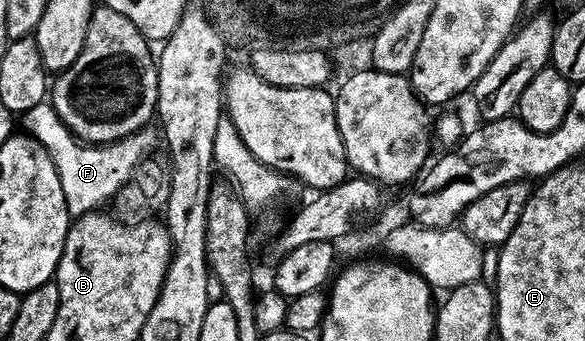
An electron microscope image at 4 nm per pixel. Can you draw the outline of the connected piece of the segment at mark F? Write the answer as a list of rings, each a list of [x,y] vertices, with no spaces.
[[[49,100],[41,101],[36,107],[32,107],[32,111],[21,114],[20,125],[22,125],[27,134],[33,137],[35,141],[39,141],[44,147],[44,151],[48,151],[48,155],[52,159],[52,163],[56,167],[56,175],[60,175],[60,187],[64,187],[64,203],[68,207],[71,218],[77,219],[83,217],[85,213],[92,213],[103,208],[105,203],[113,202],[114,196],[118,194],[118,189],[124,187],[129,179],[137,171],[137,167],[143,161],[151,156],[150,153],[154,149],[154,137],[156,141],[156,133],[153,128],[147,127],[139,129],[138,132],[128,135],[119,141],[111,141],[108,145],[91,145],[83,143],[75,138],[74,132],[69,129],[60,119],[60,115],[56,115],[54,106]]]

